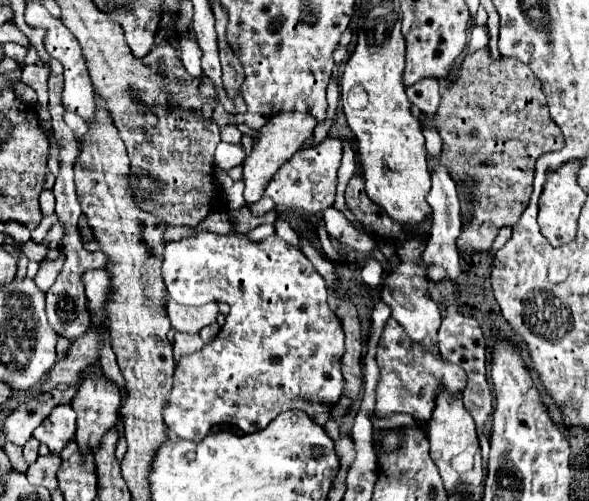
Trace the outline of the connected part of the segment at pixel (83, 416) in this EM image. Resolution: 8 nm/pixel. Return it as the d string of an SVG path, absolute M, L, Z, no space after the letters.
M96 369L90 377L86 377L80 385L80 389L76 391L76 395L72 397L70 405L76 411L78 419L78 429L76 429L76 443L80 447L82 453L88 453L92 449L98 449L100 437L118 421L118 407L122 403L122 395L120 389L114 381L110 381L100 369Z

